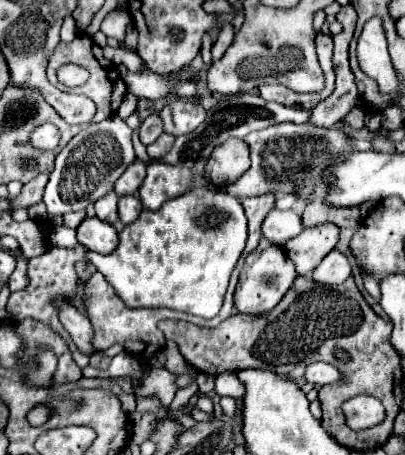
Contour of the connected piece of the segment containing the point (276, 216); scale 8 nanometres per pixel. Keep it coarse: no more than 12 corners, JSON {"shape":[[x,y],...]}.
{"shape":[[271,210],[263,236],[283,246],[303,230],[295,210]]}

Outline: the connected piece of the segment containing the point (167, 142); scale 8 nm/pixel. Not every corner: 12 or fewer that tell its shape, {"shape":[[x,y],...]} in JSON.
{"shape":[[163,132],[147,146],[151,160],[161,158],[171,150],[175,138]]}

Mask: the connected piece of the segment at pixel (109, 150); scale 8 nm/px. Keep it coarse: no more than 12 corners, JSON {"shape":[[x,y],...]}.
{"shape":[[117,114],[89,124],[57,154],[49,216],[111,192],[135,160]]}

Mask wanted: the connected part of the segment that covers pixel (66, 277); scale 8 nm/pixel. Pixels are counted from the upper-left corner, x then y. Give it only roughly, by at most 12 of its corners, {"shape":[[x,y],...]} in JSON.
{"shape":[[83,244],[31,258],[29,286],[6,306],[16,320],[43,322],[63,336],[79,368],[89,364],[57,320],[55,296],[75,292]]}

